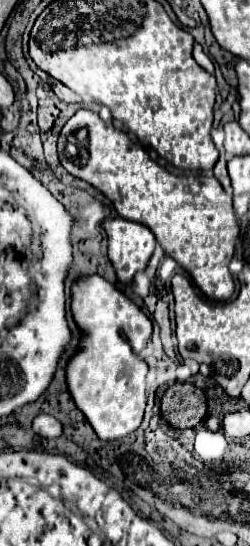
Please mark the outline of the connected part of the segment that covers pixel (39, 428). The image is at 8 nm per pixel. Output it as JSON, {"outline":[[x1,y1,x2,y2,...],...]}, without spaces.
{"outline":[[36,415,34,417,34,423,32,423,32,429,36,435,44,437,44,439,58,439,64,435,64,427,58,419,54,419,52,415]]}

